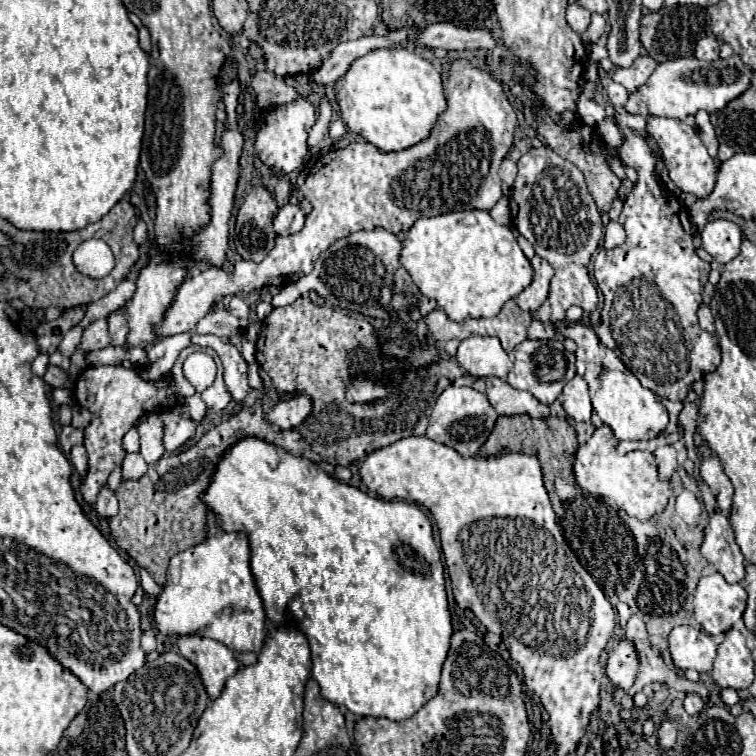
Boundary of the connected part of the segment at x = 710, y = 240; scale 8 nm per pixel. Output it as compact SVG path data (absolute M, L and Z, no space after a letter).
M712 220L700 232L702 248L712 256L714 262L726 264L738 256L742 232L738 224L730 220Z

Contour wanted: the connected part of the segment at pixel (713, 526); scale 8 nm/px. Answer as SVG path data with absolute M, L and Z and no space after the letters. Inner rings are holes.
M722 510L710 512L700 552L710 564L714 564L728 584L736 584L744 578L744 558L740 546L734 542L730 520Z

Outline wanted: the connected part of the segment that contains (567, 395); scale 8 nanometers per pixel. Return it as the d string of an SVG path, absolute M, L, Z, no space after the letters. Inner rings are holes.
M574 376L570 382L566 382L562 392L562 406L574 422L590 422L592 404L588 396L588 386L582 376Z

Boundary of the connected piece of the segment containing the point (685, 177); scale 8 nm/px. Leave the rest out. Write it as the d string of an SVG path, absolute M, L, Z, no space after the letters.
M650 118L646 130L658 140L658 146L662 150L662 158L664 158L664 164L668 168L672 182L682 192L690 192L698 196L700 200L706 198L714 190L714 184L716 184L716 164L712 156L708 154L708 150L704 148L696 130L678 118Z

